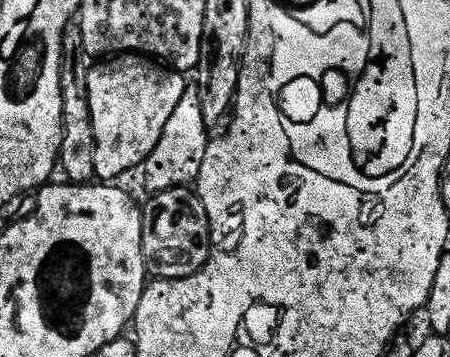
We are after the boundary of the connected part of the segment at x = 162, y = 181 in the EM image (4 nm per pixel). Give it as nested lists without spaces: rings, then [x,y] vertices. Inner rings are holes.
[[[187,89],[186,94],[176,104],[176,112],[164,124],[164,132],[160,136],[160,144],[146,157],[144,171],[146,170],[146,186],[150,192],[160,190],[176,190],[189,187],[197,183],[200,176],[200,164],[204,164],[204,152],[208,141],[208,127],[202,111],[202,94]]]

